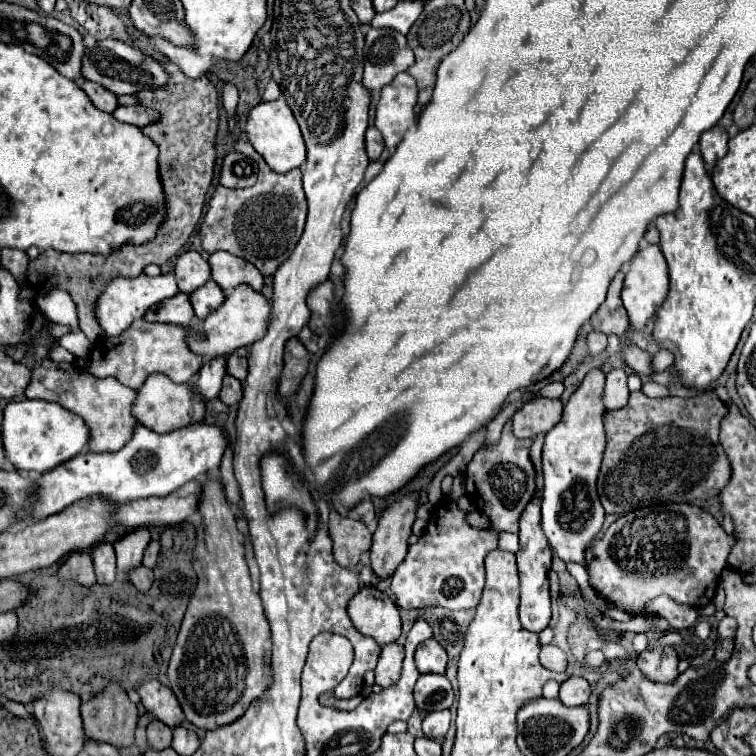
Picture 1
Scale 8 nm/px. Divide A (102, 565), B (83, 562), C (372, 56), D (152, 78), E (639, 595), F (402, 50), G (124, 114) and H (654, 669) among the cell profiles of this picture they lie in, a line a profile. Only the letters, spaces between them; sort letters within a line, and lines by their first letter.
A
B
C F
D
E
G
H

